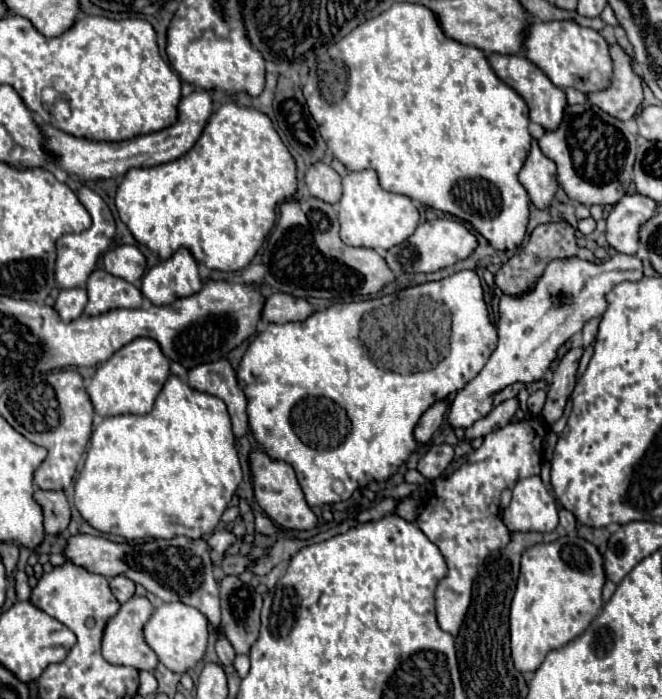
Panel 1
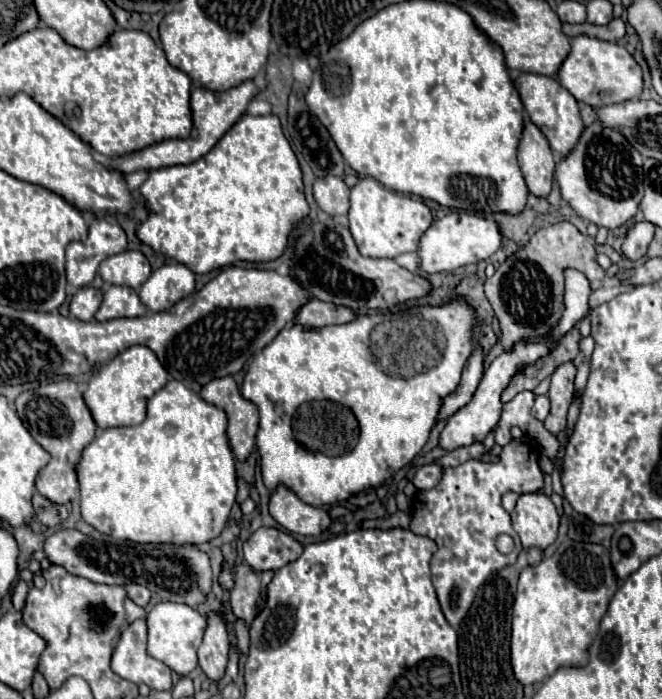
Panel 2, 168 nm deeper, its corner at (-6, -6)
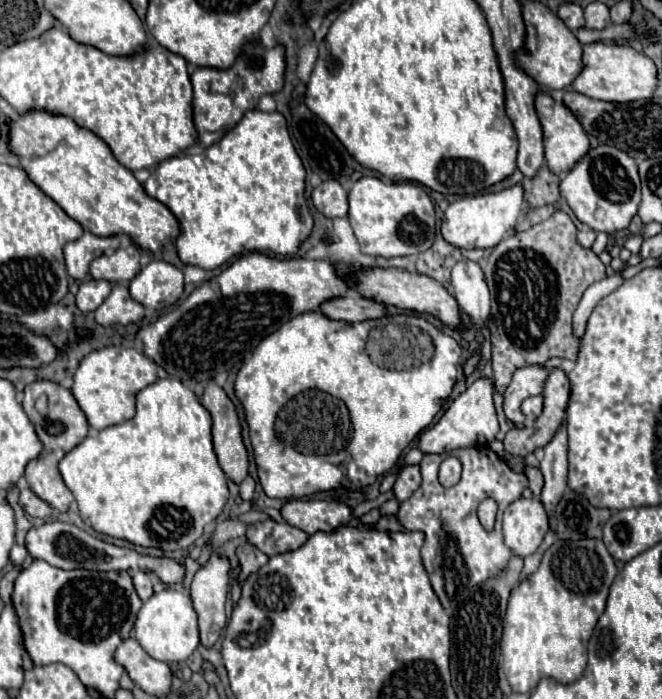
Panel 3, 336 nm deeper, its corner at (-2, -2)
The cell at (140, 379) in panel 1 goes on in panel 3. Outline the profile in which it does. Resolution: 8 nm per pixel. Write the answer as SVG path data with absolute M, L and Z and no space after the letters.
M111 345L91 351L79 363L73 375L71 393L77 399L93 429L105 429L123 423L135 415L135 395L149 383L157 381L157 365L143 353L125 345Z

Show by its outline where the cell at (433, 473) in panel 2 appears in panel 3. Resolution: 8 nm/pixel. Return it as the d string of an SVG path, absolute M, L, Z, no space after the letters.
M409 465L405 467L395 485L393 485L393 493L397 497L397 501L405 501L407 497L411 497L411 493L421 485L421 473L419 473L419 467L417 465Z

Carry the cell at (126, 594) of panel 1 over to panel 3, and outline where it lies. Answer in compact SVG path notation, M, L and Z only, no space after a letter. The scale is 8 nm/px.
M133 571L133 583L135 583L135 589L137 589L141 601L147 601L153 595L151 577L145 571Z

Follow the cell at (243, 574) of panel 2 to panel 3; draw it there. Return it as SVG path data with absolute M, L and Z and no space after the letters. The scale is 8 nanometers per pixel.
M243 543L243 545L237 549L237 557L239 557L239 563L241 563L241 577L239 577L239 581L245 581L245 577L247 577L249 573L259 571L259 567L263 567L263 565L269 561L269 557L263 555L263 553L261 553L255 545L251 545L251 543Z

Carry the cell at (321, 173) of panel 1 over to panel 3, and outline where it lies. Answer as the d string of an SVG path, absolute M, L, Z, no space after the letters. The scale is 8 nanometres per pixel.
M335 179L323 181L319 187L315 187L311 199L313 199L315 209L323 213L327 219L347 217L347 209L349 209L347 191Z

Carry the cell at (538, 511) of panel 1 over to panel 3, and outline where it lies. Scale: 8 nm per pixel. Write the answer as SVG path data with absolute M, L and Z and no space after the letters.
M521 497L503 513L503 541L513 551L513 555L533 555L547 531L547 513L543 503L537 499Z

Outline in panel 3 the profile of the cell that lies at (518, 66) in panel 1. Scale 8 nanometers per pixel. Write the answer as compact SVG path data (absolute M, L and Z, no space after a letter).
M539 91L539 95L535 97L535 109L537 109L539 121L543 127L545 161L549 165L549 171L555 175L571 171L571 167L575 167L575 163L579 163L579 159L583 159L583 155L587 155L587 151L591 149L587 133L583 131L581 123L575 119L575 115L571 115L571 111L563 103L553 101L553 97L545 95L543 91Z

